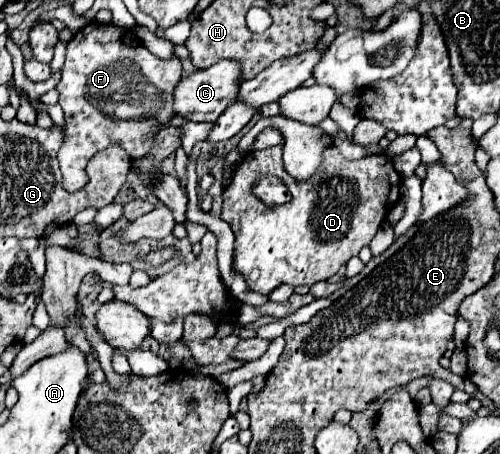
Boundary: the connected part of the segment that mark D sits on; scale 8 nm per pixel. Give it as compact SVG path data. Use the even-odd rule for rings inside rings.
M273 146L265 150L253 150L249 152L241 166L237 166L237 174L233 174L231 184L223 192L223 210L221 218L233 226L235 232L235 268L241 270L241 274L247 280L249 290L269 294L279 284L289 286L311 286L313 282L327 280L333 276L351 256L357 256L361 248L369 246L371 238L375 236L377 228L385 222L385 216L391 206L399 200L399 184L401 176L393 168L393 162L385 154L373 154L361 160L345 160L337 150L331 150L333 162L321 164L321 180L317 180L317 174L309 182L293 182L293 178L283 168L283 146ZM273 174L283 180L287 190L291 192L291 202L281 206L267 206L263 200L259 200L253 194L253 186L261 176Z

